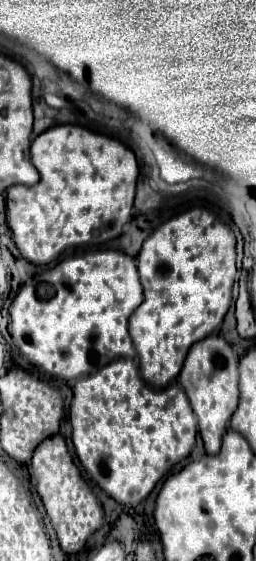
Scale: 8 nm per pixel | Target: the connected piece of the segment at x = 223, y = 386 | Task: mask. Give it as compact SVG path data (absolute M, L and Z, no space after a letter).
M217 333L209 335L205 341L199 341L197 345L191 347L183 371L179 375L179 383L183 385L193 413L197 415L199 421L199 433L205 443L205 451L209 455L219 453L221 449L221 437L227 431L227 423L231 415L237 409L239 401L239 389L237 389L237 357L233 355L231 345Z

